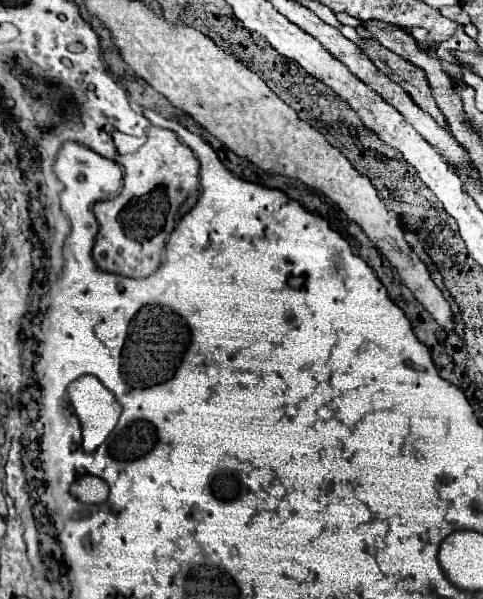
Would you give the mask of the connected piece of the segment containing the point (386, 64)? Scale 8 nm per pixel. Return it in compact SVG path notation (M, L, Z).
M363 37L363 43L359 47L363 47L363 53L375 63L375 67L383 75L387 75L391 81L395 81L397 85L401 85L409 93L409 97L425 113L429 113L431 117L435 117L437 125L441 125L443 129L447 127L447 121L445 121L443 113L439 111L439 107L435 105L435 101L431 97L431 87L429 87L429 83L425 79L425 73L421 69L417 69L415 65L411 65L403 57L397 57L389 49L381 47L371 37Z

